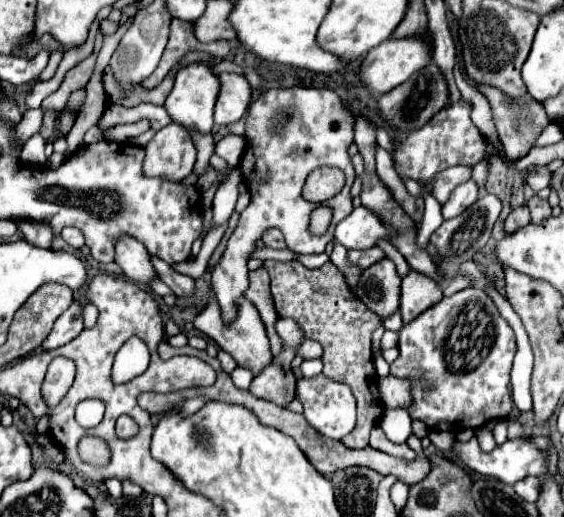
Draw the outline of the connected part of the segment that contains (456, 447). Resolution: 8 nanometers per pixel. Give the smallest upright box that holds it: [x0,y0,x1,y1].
[453,437,547,485]

